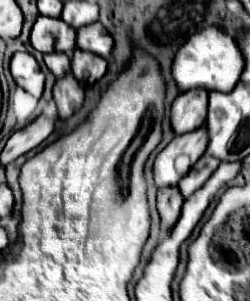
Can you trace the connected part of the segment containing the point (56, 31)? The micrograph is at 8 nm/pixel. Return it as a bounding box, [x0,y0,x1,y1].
[30,16,76,56]

